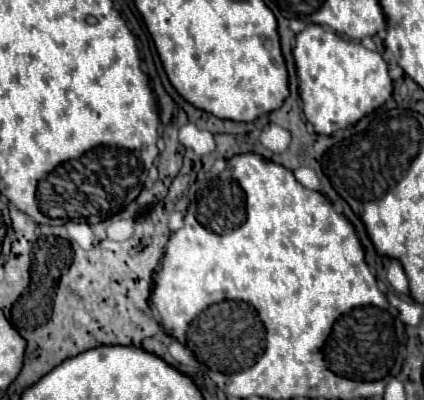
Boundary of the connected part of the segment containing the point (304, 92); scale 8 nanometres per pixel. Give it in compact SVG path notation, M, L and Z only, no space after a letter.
M309 24L295 40L293 60L303 114L317 134L333 134L339 128L347 128L389 100L393 84L387 74L387 62L379 52L367 50L359 42L339 38L319 24Z

